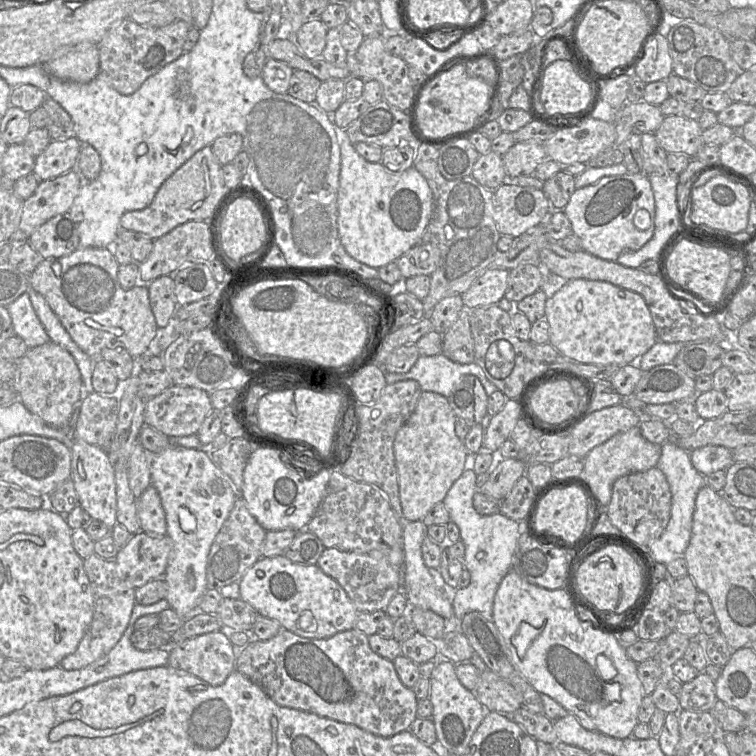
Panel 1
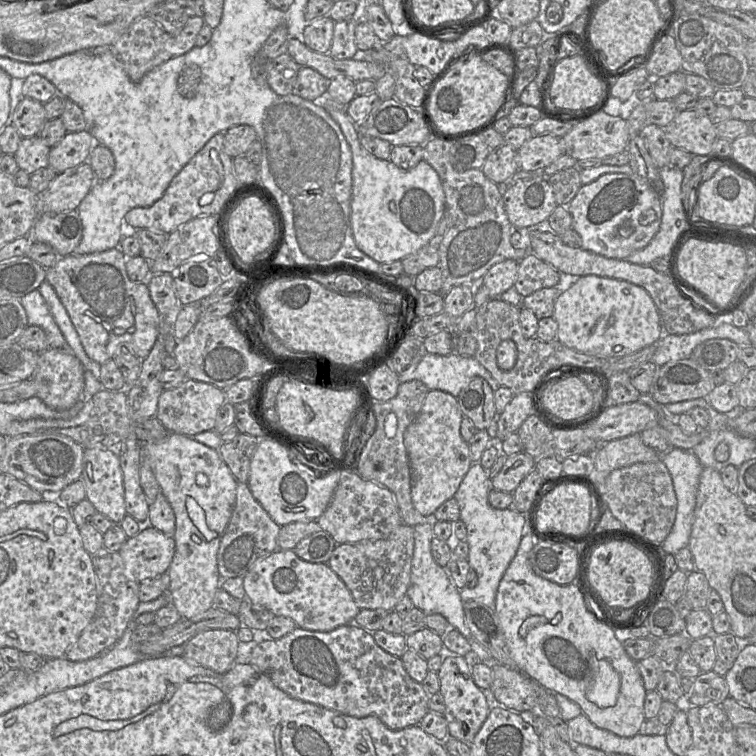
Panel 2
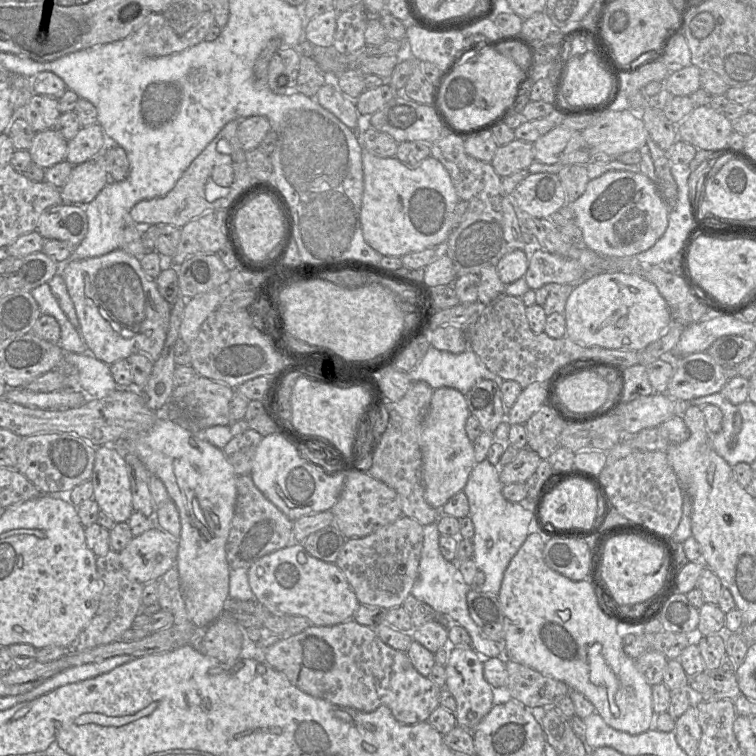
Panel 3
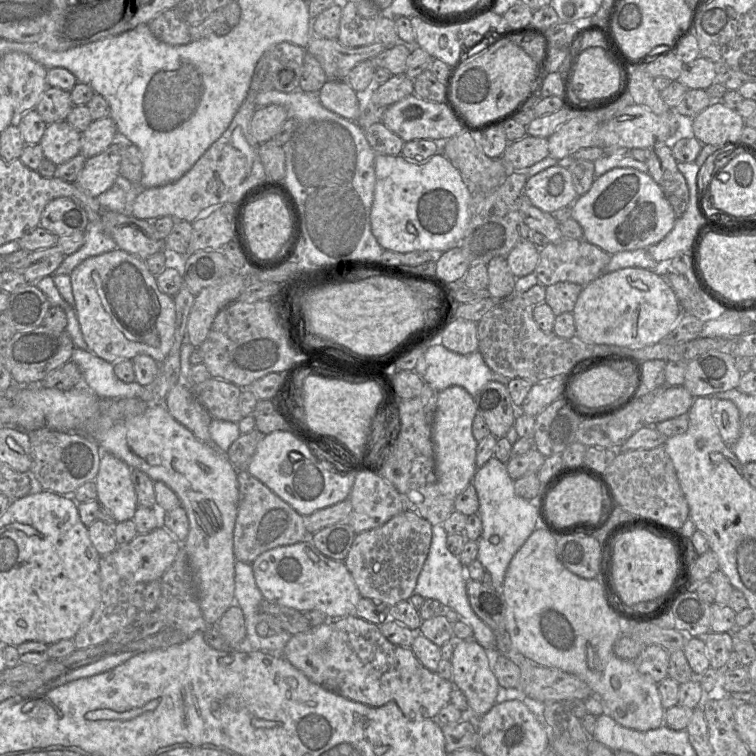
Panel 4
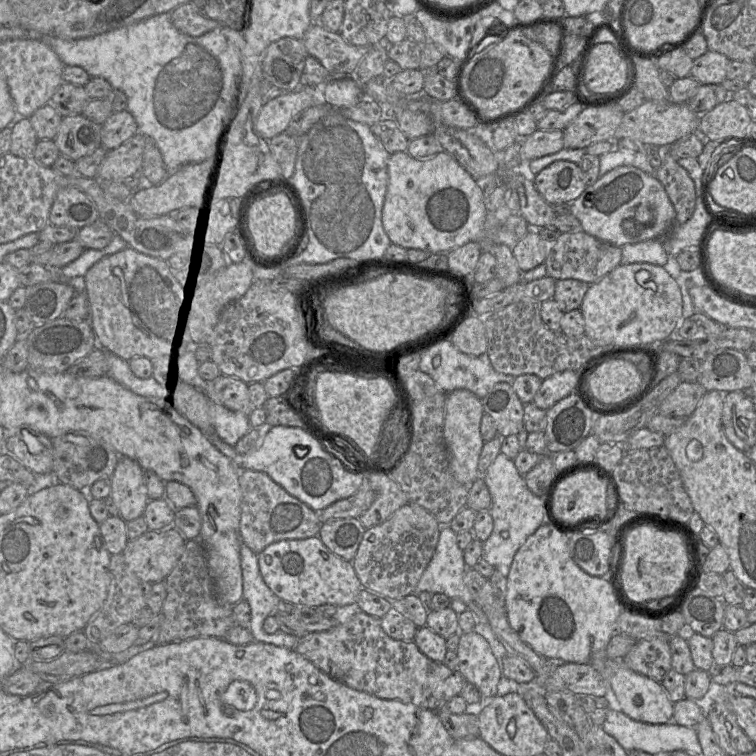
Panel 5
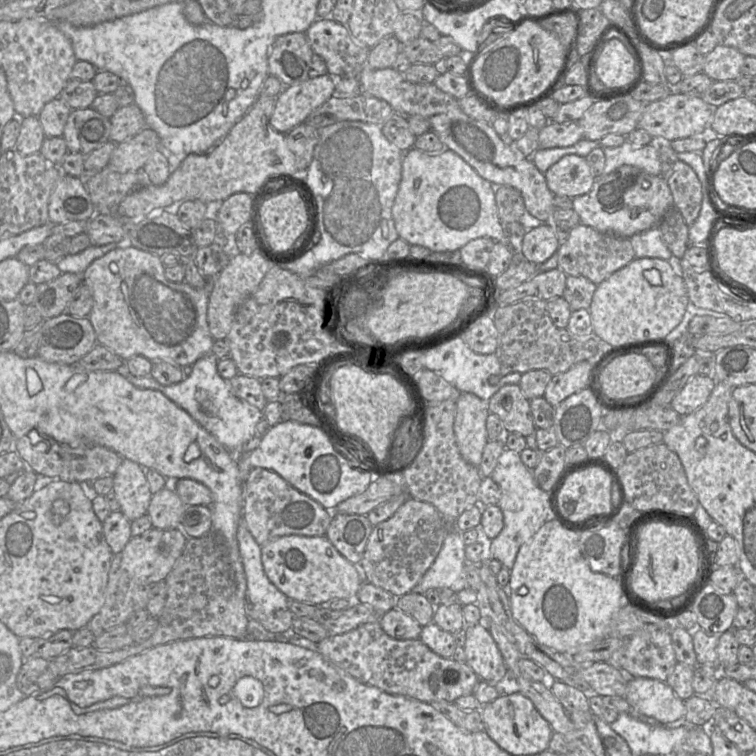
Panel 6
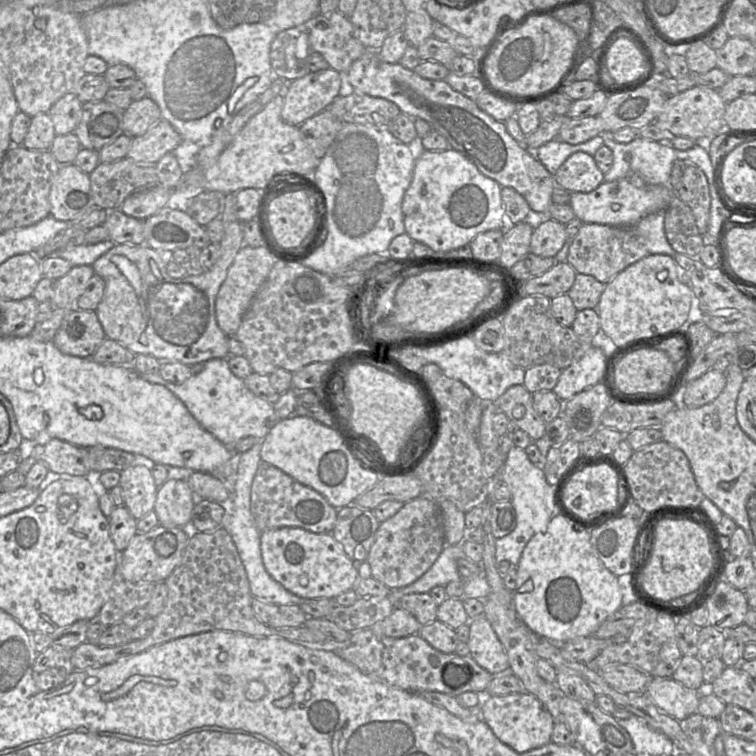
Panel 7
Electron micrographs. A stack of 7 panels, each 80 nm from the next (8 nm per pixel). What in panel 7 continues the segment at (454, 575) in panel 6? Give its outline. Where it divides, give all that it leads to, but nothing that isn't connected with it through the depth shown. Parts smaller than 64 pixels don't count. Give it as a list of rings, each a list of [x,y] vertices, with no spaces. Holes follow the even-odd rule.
[[[446,545],[434,564],[416,581],[399,588],[392,588],[387,596],[398,607],[399,599],[406,594],[429,593],[436,586],[446,586],[462,577],[457,568],[457,560],[463,555],[461,545]]]

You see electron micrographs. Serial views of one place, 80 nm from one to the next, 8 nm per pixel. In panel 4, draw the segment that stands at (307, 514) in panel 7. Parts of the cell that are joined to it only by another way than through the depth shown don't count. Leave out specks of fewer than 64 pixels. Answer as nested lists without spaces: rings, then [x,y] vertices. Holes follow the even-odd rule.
[[[247,470],[238,471],[238,512],[233,533],[236,561],[252,563],[263,552],[309,539],[304,516]]]

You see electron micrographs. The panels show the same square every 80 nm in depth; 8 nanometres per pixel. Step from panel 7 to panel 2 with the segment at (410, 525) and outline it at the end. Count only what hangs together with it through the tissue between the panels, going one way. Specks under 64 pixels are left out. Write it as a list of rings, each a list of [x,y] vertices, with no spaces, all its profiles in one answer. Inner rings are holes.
[[[401,523],[387,538],[338,544],[327,564],[349,589],[359,609],[394,610],[410,583],[414,527]]]

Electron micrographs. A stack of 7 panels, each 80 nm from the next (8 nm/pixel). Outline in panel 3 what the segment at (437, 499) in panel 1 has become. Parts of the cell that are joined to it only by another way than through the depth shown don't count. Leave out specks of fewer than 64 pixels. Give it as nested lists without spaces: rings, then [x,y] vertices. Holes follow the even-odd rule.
[[[453,388],[434,390],[420,432],[420,449],[424,498],[435,509],[441,509],[450,498],[463,491],[476,464],[473,442],[465,430],[470,415],[464,394]]]

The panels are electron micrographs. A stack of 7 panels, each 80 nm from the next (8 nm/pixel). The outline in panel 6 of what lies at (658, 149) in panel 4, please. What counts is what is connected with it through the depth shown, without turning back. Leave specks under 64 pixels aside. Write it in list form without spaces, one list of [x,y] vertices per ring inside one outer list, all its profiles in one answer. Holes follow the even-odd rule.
[[[676,160],[664,176],[674,207],[690,226],[699,216],[702,205],[702,186],[694,170],[686,163]]]

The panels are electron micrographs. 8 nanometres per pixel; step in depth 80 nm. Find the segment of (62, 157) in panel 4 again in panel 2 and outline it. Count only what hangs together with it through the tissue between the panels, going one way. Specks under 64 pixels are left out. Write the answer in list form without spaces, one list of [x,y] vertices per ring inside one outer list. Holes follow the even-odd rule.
[[[35,135],[22,138],[13,155],[20,169],[32,174],[49,166],[50,149],[51,147],[39,135]]]

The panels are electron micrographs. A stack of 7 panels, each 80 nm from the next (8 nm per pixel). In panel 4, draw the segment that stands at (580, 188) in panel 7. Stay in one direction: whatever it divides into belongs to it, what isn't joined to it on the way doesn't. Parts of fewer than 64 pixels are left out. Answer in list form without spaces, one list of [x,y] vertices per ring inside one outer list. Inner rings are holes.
[[[560,165],[551,166],[529,177],[523,196],[547,213],[572,205],[578,198],[570,171]]]

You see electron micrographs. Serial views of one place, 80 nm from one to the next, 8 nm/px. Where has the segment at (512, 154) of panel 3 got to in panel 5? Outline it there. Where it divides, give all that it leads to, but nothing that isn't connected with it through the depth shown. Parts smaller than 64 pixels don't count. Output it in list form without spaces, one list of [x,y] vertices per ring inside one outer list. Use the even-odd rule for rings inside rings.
[[[537,130],[522,139],[521,160],[531,161],[564,149],[563,130]]]

